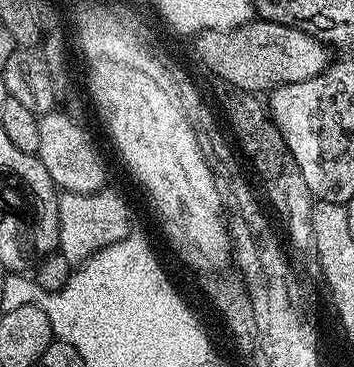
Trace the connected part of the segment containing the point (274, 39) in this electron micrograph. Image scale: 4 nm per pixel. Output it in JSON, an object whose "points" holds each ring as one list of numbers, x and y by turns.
{"points":[[253,18,235,29,202,31,195,50,217,77,234,89,249,93,274,90,287,83,302,83,322,73,331,61,330,49,309,33,294,26]]}

